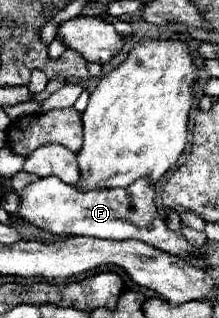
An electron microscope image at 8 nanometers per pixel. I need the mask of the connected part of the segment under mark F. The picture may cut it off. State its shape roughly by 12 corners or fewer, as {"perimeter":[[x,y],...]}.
{"perimeter":[[57,178],[17,192],[19,216],[59,236],[141,240],[195,258],[145,178],[77,192]]}

